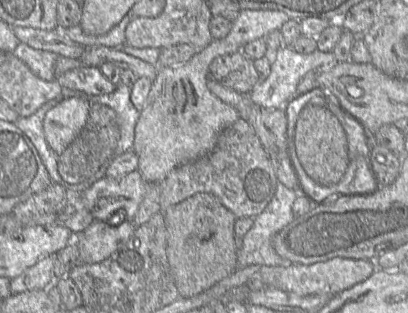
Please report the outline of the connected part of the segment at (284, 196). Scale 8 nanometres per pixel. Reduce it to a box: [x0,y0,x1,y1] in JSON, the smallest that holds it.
[237,181,299,268]

